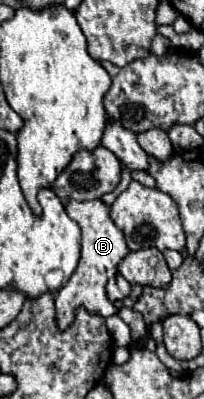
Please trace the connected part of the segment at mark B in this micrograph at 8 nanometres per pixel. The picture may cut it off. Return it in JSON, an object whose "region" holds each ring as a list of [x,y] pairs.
{"region":[[[89,200],[89,202],[67,202],[65,206],[71,220],[75,220],[81,228],[81,258],[79,264],[69,278],[65,286],[59,288],[55,296],[55,308],[57,308],[57,324],[61,330],[65,330],[73,322],[73,312],[77,306],[85,306],[91,314],[101,314],[103,318],[116,315],[118,310],[105,294],[105,284],[109,276],[117,274],[117,264],[129,254],[125,236],[115,226],[115,222],[109,216],[109,206],[103,200]]]}

